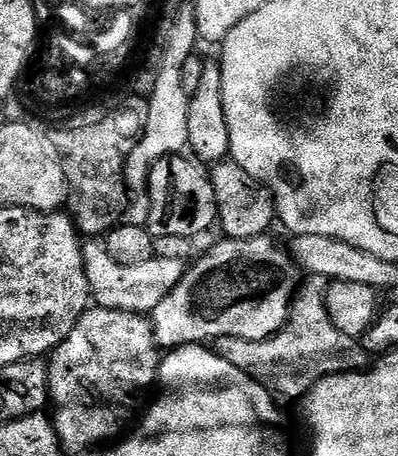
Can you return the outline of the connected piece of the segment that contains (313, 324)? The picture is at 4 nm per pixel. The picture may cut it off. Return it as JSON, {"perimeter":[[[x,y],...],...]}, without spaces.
{"perimeter":[[[312,275],[300,282],[289,308],[287,332],[284,335],[271,337],[267,341],[220,337],[215,342],[215,352],[227,359],[231,367],[239,367],[239,371],[264,385],[278,398],[301,399],[325,377],[340,373],[359,373],[370,368],[371,354],[362,347],[360,340],[343,335],[343,331],[338,331],[335,323],[331,323],[331,315],[327,315],[329,283],[326,277]]]}

